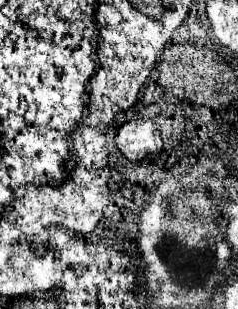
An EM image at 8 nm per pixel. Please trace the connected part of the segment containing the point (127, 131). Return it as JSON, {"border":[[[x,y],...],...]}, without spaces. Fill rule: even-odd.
{"border":[[[137,119],[137,121],[129,121],[125,123],[117,137],[115,143],[119,147],[119,151],[129,159],[129,161],[141,161],[147,155],[159,153],[163,147],[161,141],[161,127],[151,121],[151,119]]]}

